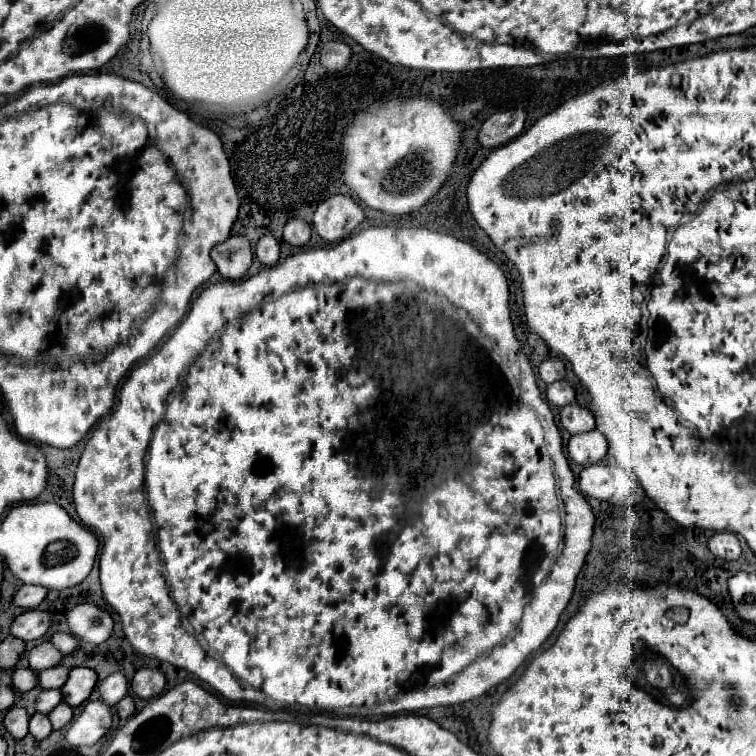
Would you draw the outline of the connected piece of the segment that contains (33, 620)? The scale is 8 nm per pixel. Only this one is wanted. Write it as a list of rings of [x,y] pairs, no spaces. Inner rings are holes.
[[[28,610],[12,622],[10,634],[24,640],[24,642],[30,642],[30,640],[44,638],[50,624],[52,624],[50,612],[46,612],[46,610]]]

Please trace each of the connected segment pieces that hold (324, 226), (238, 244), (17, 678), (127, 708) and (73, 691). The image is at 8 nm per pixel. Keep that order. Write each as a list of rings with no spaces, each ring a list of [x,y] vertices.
[[[336,194],[318,204],[312,224],[322,240],[340,242],[362,220],[364,220],[364,210],[350,196]]]
[[[230,236],[216,244],[210,256],[218,266],[218,272],[228,280],[242,280],[254,260],[250,242],[244,236]]]
[[[18,668],[12,674],[12,688],[18,692],[28,692],[38,684],[38,674],[32,672],[30,668]]]
[[[124,696],[118,704],[116,704],[116,710],[120,714],[120,718],[128,718],[134,714],[134,698],[132,696]]]
[[[72,668],[66,684],[62,686],[62,700],[72,708],[80,706],[84,700],[88,700],[96,682],[98,682],[98,674],[94,670]]]

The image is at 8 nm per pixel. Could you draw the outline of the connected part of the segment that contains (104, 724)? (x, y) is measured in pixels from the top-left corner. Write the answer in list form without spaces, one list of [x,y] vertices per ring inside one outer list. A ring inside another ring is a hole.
[[[102,700],[88,702],[82,714],[70,724],[66,732],[66,740],[74,746],[90,746],[96,744],[112,726],[112,708]]]

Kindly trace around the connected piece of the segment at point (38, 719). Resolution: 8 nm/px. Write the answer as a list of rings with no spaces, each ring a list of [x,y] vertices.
[[[36,712],[32,718],[30,718],[30,734],[36,738],[36,740],[44,740],[46,736],[50,736],[52,732],[52,724],[48,720],[46,714],[42,712]]]

